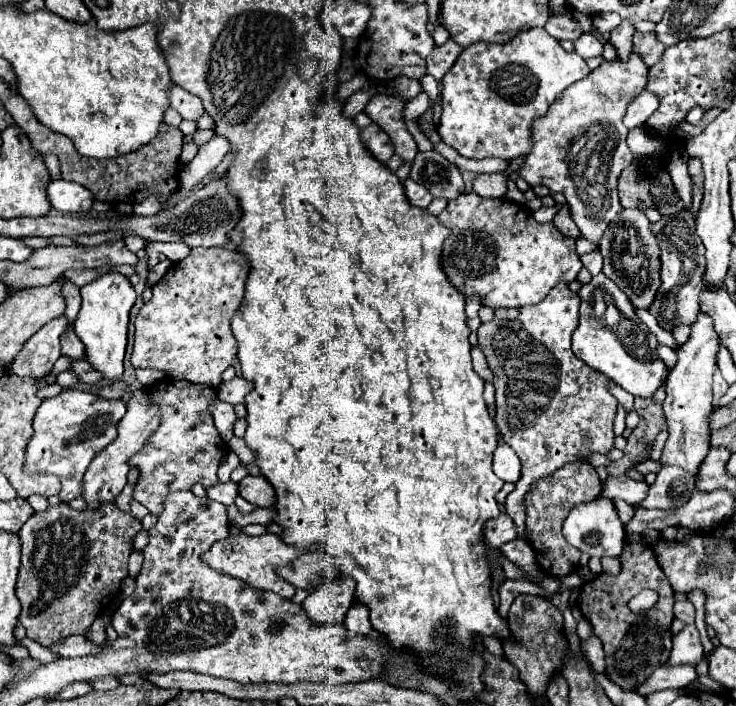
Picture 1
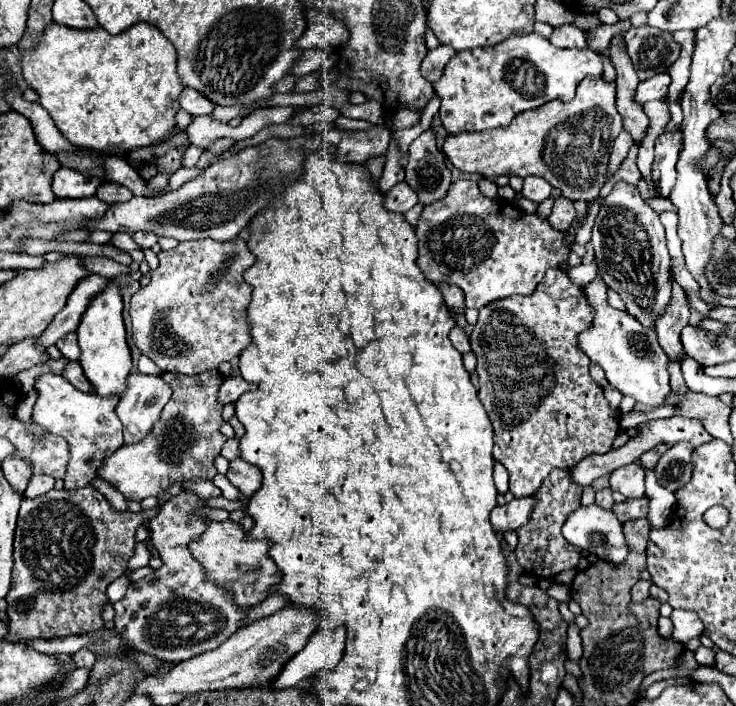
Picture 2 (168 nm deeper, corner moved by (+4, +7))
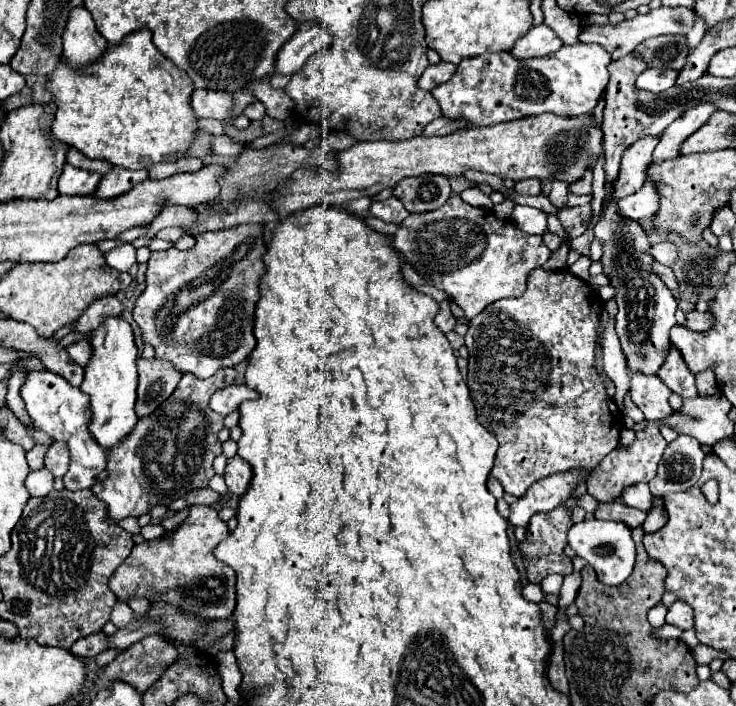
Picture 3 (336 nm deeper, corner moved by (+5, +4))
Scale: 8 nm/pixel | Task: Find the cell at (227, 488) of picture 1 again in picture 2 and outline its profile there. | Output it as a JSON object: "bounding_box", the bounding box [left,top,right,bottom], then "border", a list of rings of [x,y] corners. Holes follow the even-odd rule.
{"bounding_box":[183,479,222,499],"border":[[[194,479],[194,481],[183,482],[183,490],[194,491],[194,493],[202,495],[204,499],[222,495],[222,491],[220,491],[220,489],[218,489],[212,481],[202,481],[202,479]]]}

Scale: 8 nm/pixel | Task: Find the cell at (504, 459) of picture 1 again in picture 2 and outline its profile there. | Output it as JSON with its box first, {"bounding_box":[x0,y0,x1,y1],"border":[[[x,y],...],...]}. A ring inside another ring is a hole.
{"bounding_box":[494,461,508,493],"border":[[[500,461],[494,463],[494,483],[496,483],[496,489],[500,493],[508,491],[508,471],[506,471],[506,467]]]}

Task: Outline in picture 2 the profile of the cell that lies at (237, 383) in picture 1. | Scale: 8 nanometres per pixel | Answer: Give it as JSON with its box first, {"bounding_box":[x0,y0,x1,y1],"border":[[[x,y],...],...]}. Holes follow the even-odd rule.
{"bounding_box":[218,377,256,403],"border":[[[226,377],[224,383],[220,385],[218,399],[220,399],[220,403],[236,403],[236,399],[238,399],[242,393],[246,393],[246,391],[250,391],[250,389],[254,389],[254,387],[256,387],[256,385],[244,381],[242,377]]]}

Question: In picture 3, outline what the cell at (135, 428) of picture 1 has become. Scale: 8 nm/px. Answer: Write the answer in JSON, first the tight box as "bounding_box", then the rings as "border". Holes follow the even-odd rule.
{"bounding_box":[135,358,183,418],"border":[[[139,358],[137,372],[139,372],[139,388],[137,388],[135,410],[139,418],[143,418],[173,394],[183,374],[175,366],[171,366],[169,360],[163,358],[151,358],[151,360]]]}

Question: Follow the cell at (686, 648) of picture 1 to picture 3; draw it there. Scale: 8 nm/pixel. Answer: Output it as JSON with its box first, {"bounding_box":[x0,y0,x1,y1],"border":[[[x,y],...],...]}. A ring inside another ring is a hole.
{"bounding_box":[667,600,693,630],"border":[[[683,600],[673,602],[669,606],[669,612],[667,612],[667,622],[673,624],[673,626],[679,626],[681,630],[693,628],[693,610],[691,610],[691,606]]]}

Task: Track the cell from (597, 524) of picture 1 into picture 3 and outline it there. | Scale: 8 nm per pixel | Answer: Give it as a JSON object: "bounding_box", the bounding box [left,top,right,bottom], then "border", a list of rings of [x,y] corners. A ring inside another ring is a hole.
{"bounding_box":[569,520,635,586],"border":[[[583,520],[569,530],[569,546],[575,550],[577,556],[585,558],[593,570],[597,572],[597,578],[607,586],[619,586],[623,584],[629,574],[633,572],[635,564],[635,544],[631,540],[631,530],[621,522],[611,520]]]}

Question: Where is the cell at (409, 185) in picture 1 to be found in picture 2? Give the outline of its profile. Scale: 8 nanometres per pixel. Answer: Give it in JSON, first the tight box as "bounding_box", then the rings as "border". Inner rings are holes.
{"bounding_box":[384,181,418,213],"border":[[[406,181],[394,185],[394,187],[386,193],[386,201],[384,201],[384,205],[386,205],[390,211],[396,211],[396,213],[406,213],[406,211],[412,209],[416,203],[418,203],[418,195],[416,195],[416,191],[412,191],[412,187],[410,187]]]}

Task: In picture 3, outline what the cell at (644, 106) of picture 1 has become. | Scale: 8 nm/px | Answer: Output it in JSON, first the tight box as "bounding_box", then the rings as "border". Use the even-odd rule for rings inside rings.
{"bounding_box":[637,68,677,94],"border":[[[649,68],[645,70],[639,78],[637,78],[637,86],[641,90],[651,90],[653,94],[659,94],[667,88],[671,88],[677,80],[677,74],[675,70],[657,70],[657,68]]]}

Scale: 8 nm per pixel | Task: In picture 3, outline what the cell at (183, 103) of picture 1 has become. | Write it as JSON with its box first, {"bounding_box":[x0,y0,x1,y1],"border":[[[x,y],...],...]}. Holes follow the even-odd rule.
{"bounding_box":[191,90,233,120],"border":[[[195,90],[191,104],[199,118],[225,120],[233,108],[233,94],[223,90]]]}

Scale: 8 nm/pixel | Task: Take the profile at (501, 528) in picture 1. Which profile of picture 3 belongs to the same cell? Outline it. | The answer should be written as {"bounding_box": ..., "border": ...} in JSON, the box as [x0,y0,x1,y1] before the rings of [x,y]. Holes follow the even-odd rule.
{"bounding_box":[509,474,579,526],"border":[[[555,474],[551,478],[535,482],[535,486],[531,486],[523,498],[511,504],[509,522],[513,526],[527,526],[533,514],[557,508],[567,500],[567,494],[571,494],[571,486],[575,486],[577,480],[579,474]]]}

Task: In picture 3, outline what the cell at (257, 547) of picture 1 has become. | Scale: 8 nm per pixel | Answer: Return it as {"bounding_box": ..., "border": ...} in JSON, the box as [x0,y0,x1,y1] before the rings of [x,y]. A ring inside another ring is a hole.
{"bounding_box":[109,506,235,620],"border":[[[191,506],[187,518],[175,532],[137,544],[127,560],[109,578],[109,588],[121,602],[145,596],[151,604],[157,604],[161,598],[181,612],[207,620],[229,618],[235,608],[235,572],[213,556],[215,546],[227,536],[227,524],[217,516],[215,508]]]}

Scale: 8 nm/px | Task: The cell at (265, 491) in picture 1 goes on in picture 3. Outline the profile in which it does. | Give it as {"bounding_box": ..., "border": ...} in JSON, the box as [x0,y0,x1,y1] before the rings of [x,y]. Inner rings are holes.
{"bounding_box":[223,456,253,496],"border":[[[233,456],[233,458],[227,460],[223,478],[225,478],[225,484],[229,486],[229,490],[233,494],[237,494],[237,496],[245,494],[245,490],[249,488],[251,476],[253,476],[253,472],[251,472],[249,464],[241,456]]]}

